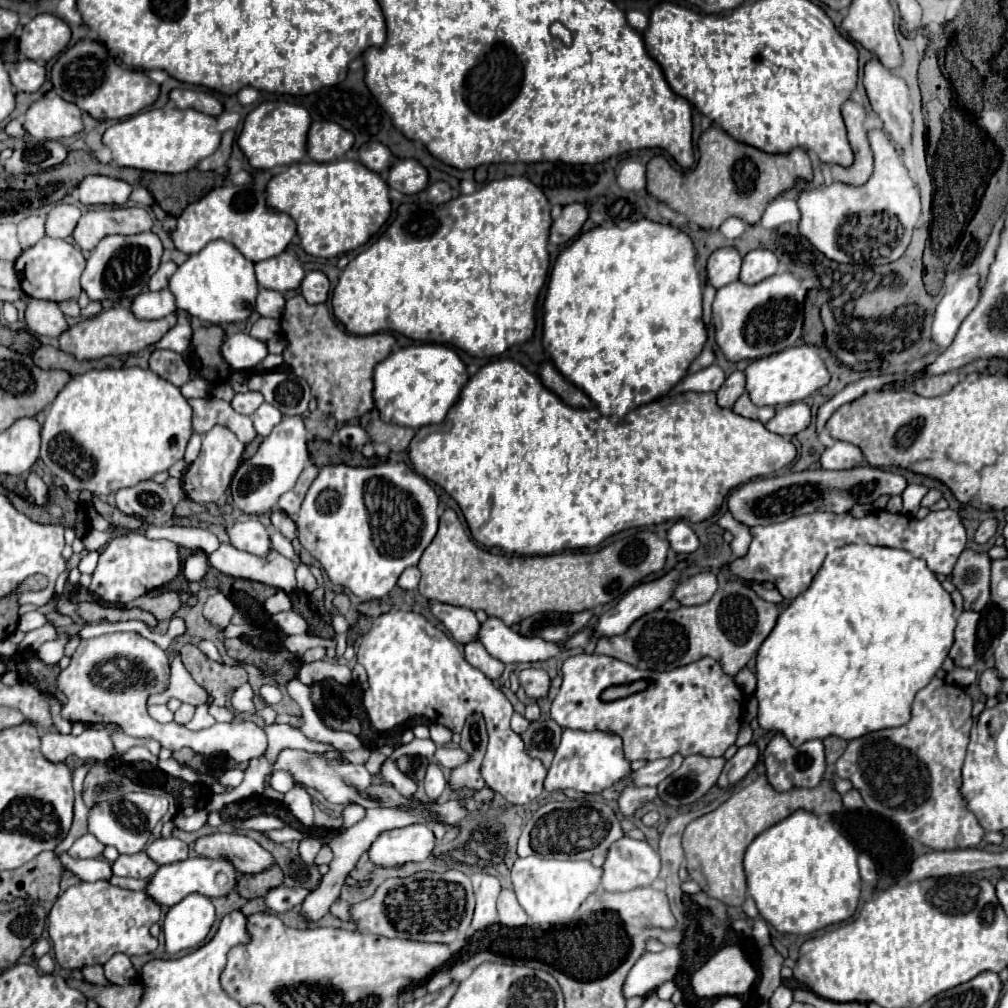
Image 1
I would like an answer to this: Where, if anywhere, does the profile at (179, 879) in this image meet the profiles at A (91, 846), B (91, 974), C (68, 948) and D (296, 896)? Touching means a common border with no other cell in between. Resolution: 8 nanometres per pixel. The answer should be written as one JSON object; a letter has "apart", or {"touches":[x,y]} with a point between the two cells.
{"A":"apart","B":"apart","C":{"touches":[152,900]},"D":"apart"}

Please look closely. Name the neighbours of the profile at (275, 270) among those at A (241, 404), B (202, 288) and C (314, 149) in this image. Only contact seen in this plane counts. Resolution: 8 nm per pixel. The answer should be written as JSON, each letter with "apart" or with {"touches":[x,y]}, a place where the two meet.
{"A":"apart","B":{"touches":[255,276]},"C":"apart"}

